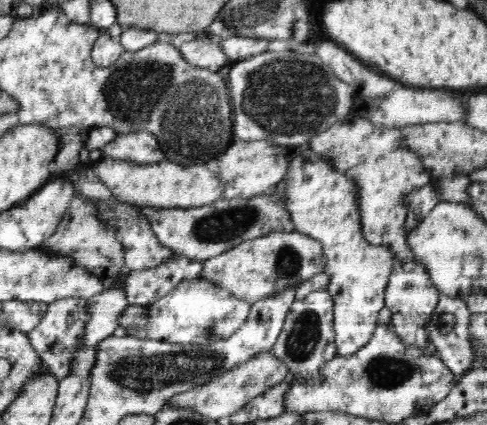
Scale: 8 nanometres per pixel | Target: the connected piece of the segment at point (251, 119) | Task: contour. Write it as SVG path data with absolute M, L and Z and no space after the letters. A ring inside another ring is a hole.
M267 50L266 52L260 53L259 55L251 56L250 58L241 60L240 62L230 64L224 71L224 76L227 82L230 104L233 107L233 135L235 139L246 142L270 140L280 144L281 146L292 146L296 149L305 148L309 145L309 141L311 141L315 135L319 135L321 131L329 129L333 123L337 123L337 121L349 115L349 111L351 111L351 107L353 105L353 97L356 95L352 86L339 79L331 71L331 68L327 68L325 66L324 61L321 61L316 53L314 55L309 55L308 53L297 53L296 50L289 50L285 52Z

